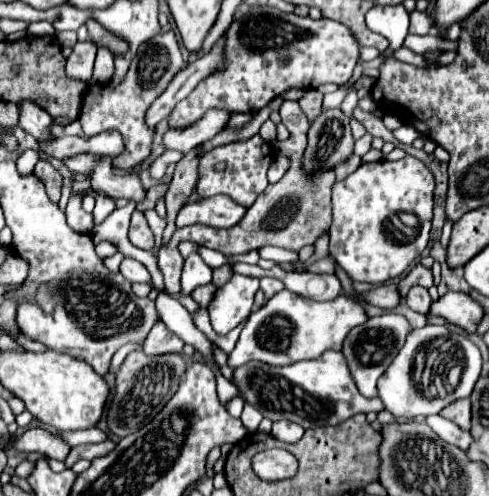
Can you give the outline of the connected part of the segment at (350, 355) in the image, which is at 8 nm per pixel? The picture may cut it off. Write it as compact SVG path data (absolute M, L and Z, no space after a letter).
M385 313L379 317L371 317L363 325L351 329L351 333L343 345L343 355L349 363L349 369L353 373L357 387L361 389L361 393L365 397L377 395L377 389L375 389L377 379L385 373L385 369L389 367L389 363L393 361L397 351L401 351L401 345L405 345L405 339L411 331L413 329L407 323L407 319L403 315L397 315L397 313Z

